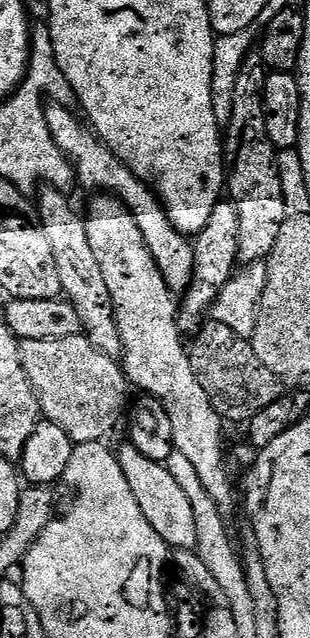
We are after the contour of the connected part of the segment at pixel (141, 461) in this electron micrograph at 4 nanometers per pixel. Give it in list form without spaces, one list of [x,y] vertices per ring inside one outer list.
[[[125,442],[121,448],[118,447],[117,453],[125,484],[131,487],[131,492],[135,495],[143,516],[151,522],[152,529],[163,538],[170,549],[178,551],[196,549],[198,535],[194,507],[191,506],[191,500],[184,493],[183,486],[179,484],[168,465],[147,458],[130,442]]]

